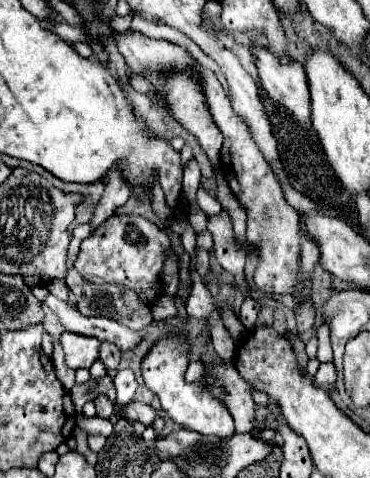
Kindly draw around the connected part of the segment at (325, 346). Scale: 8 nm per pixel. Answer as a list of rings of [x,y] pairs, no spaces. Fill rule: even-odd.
[[[323,323],[317,329],[319,335],[319,351],[317,351],[317,359],[321,363],[329,363],[333,359],[333,349],[331,349],[331,337],[329,337],[329,327]]]

